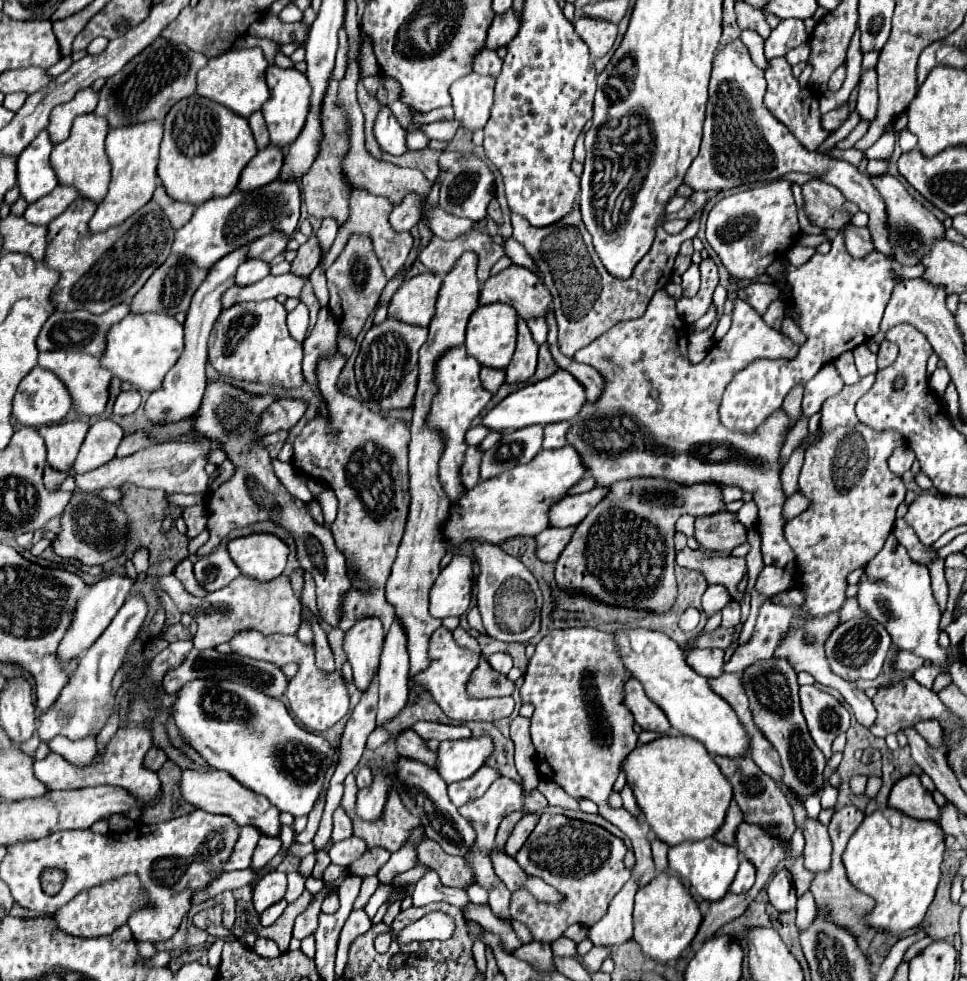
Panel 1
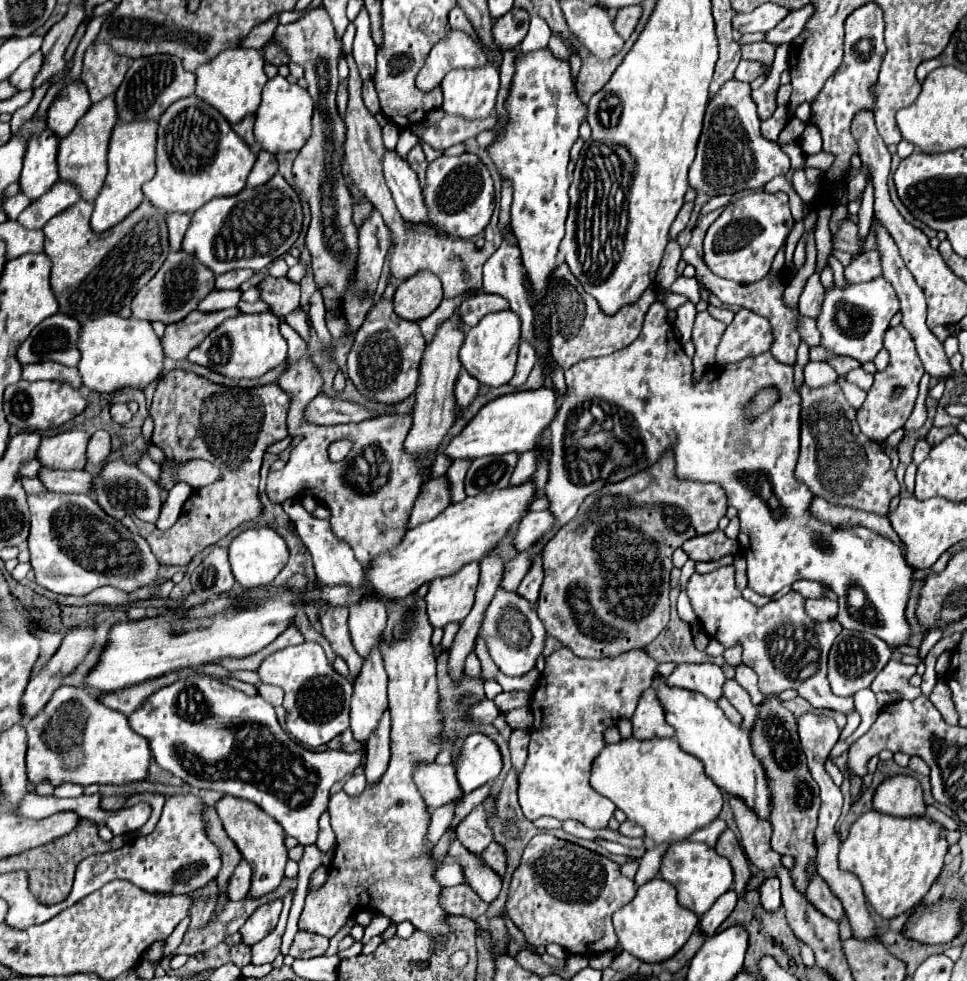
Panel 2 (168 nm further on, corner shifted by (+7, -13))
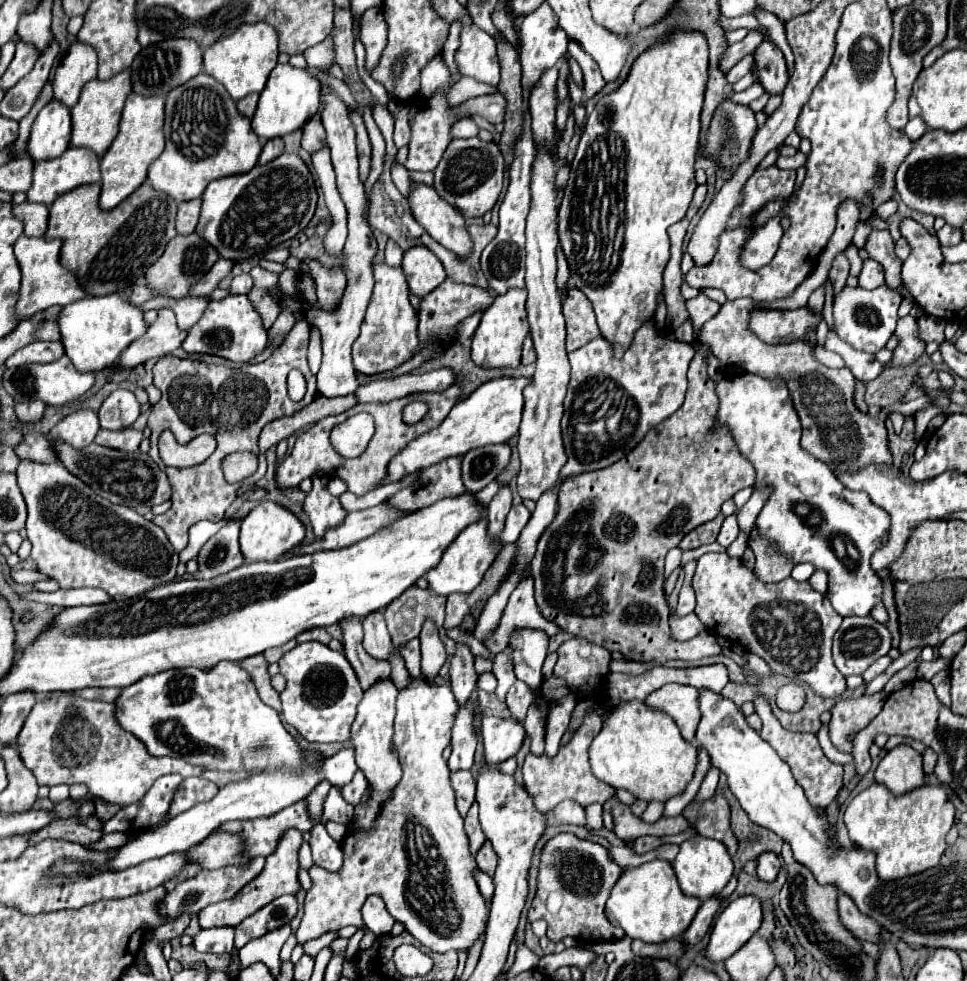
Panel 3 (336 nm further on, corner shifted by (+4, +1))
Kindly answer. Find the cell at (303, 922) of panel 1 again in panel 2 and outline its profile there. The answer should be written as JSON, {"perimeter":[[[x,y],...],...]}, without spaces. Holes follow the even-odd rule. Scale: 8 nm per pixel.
{"perimeter":[[[297,932],[289,954],[293,958],[315,958],[315,956],[323,956],[327,948],[329,948],[329,938],[309,932]]]}

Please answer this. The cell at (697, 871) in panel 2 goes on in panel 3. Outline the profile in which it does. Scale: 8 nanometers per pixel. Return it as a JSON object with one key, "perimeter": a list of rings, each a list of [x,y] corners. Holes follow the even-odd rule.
{"perimeter":[[[696,834],[694,838],[684,840],[680,844],[680,852],[678,852],[676,860],[672,862],[672,866],[678,876],[678,884],[680,884],[682,892],[698,898],[702,902],[708,900],[710,896],[720,894],[734,872],[734,862],[732,862],[732,856],[728,854],[728,848],[722,842],[718,842],[714,838],[700,836],[700,834]]]}

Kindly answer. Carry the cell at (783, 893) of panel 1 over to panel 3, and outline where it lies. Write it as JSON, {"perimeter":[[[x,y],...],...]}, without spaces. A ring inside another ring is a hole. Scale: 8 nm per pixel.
{"perimeter":[[[772,852],[762,854],[756,860],[756,864],[758,864],[758,876],[760,876],[760,880],[766,880],[766,882],[774,882],[776,876],[778,876],[778,872],[780,872],[780,868],[782,868],[780,858],[776,854],[772,854]]]}

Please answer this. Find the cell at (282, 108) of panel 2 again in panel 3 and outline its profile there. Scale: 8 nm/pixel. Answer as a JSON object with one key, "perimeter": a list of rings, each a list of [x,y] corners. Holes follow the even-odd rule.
{"perimeter":[[[276,64],[266,82],[266,90],[260,94],[258,108],[252,118],[252,130],[262,140],[286,136],[290,132],[302,130],[304,124],[318,112],[318,106],[320,106],[320,82],[312,78],[306,70],[294,68],[290,64]]]}

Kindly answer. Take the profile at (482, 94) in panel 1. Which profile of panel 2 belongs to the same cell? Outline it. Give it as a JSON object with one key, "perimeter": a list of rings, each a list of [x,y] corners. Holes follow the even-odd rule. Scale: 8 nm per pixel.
{"perimeter":[[[493,64],[449,72],[443,82],[443,110],[463,118],[487,118],[495,108],[499,70]]]}

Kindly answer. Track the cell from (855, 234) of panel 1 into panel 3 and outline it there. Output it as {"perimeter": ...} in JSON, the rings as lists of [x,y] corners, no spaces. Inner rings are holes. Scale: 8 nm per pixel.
{"perimeter":[[[866,258],[864,264],[862,264],[862,272],[858,276],[858,282],[866,290],[872,290],[872,288],[880,286],[884,282],[884,270],[882,270],[882,266],[876,260]]]}

